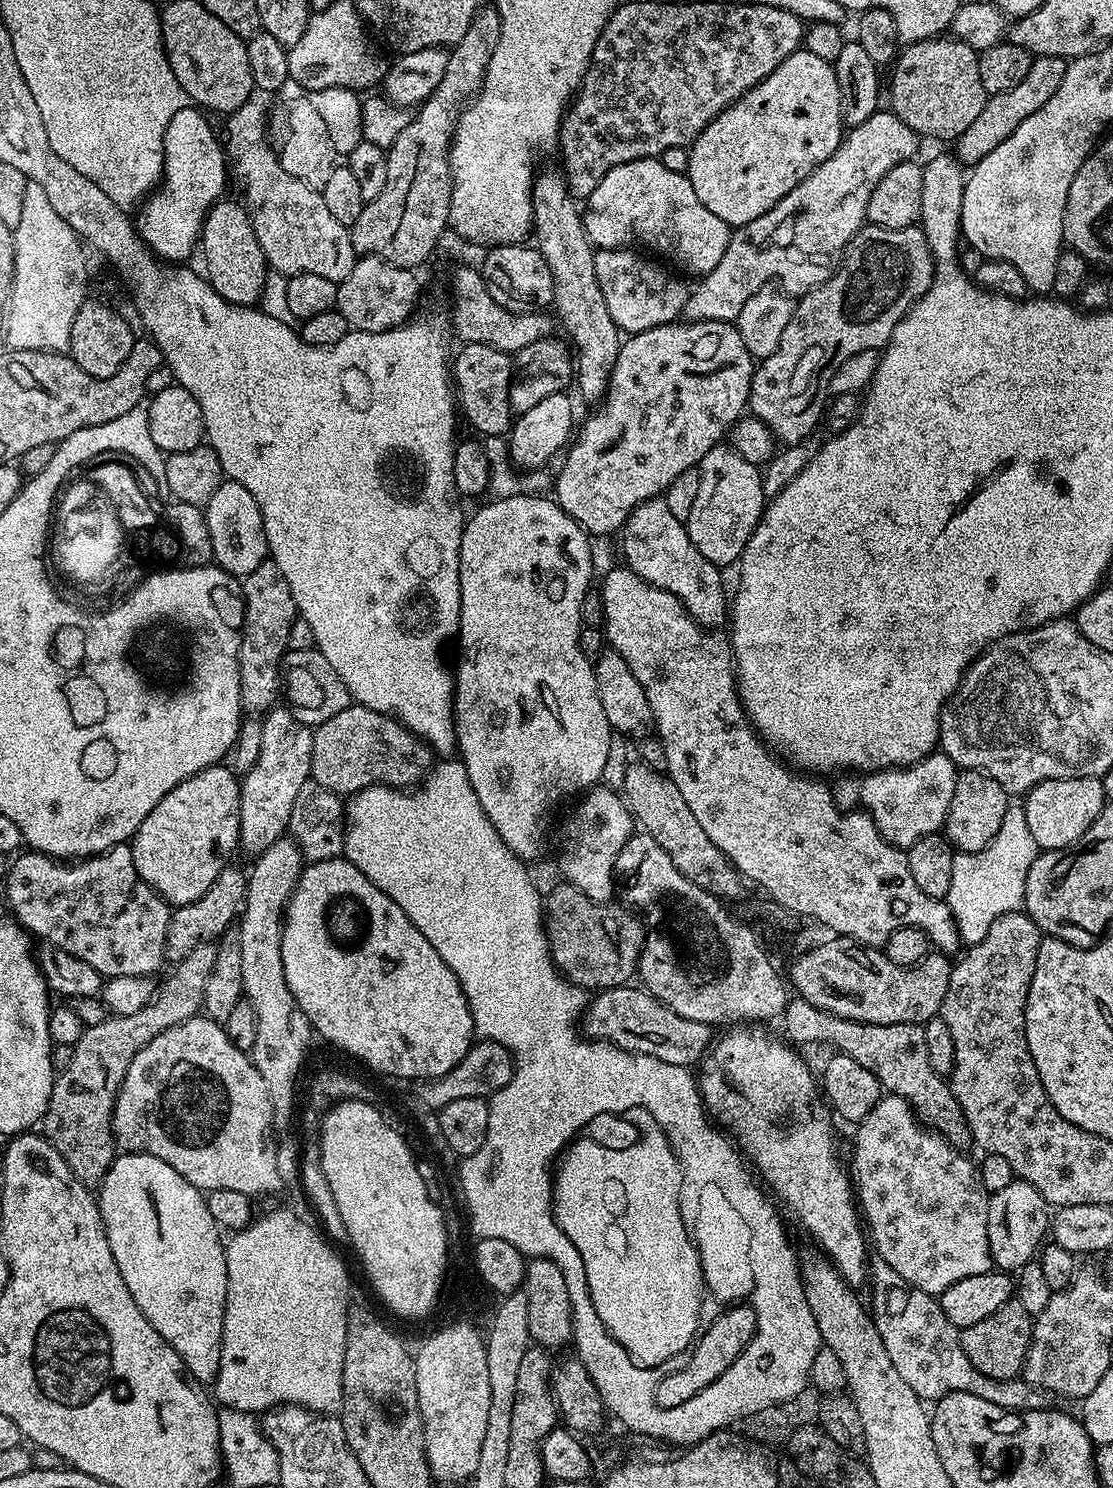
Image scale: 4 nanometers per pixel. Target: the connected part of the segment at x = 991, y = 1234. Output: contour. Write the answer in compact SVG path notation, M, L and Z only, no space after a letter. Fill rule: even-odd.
M1014 1178L1010 1186L991 1193L988 1197L986 1234L993 1265L1001 1272L1019 1273L1021 1268L1033 1263L1037 1246L1050 1228L1050 1206L1030 1182Z

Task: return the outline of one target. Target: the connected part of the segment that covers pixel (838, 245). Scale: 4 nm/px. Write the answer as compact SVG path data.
M877 110L866 122L848 128L838 150L822 166L798 182L762 218L754 218L754 222L733 231L718 266L703 273L704 281L689 291L683 319L735 322L742 306L746 306L746 298L773 282L778 282L789 296L799 298L829 280L846 246L865 227L874 186L894 166L913 159L920 144L921 137L891 110Z

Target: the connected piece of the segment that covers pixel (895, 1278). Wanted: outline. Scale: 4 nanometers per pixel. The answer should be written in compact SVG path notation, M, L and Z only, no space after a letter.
M882 1259L871 1261L871 1284L870 1315L882 1338L882 1346L886 1346L890 1362L894 1362L894 1370L898 1370L906 1386L910 1386L910 1390L914 1390L921 1400L935 1402L951 1392L969 1392L1011 1412L1038 1411L1049 1407L1049 1393L1034 1387L1026 1379L995 1380L974 1370L970 1358L966 1358L966 1350L962 1350L961 1329L956 1328L946 1314L942 1314L939 1299L910 1286L901 1276L894 1274L894 1270L890 1270Z

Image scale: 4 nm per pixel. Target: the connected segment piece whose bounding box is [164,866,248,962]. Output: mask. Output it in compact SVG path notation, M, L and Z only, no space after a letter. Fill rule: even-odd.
M229 866L210 882L210 890L202 894L189 904L179 905L173 911L172 921L168 927L168 937L164 947L167 959L172 962L179 962L190 954L190 950L198 950L198 946L219 941L225 932L233 927L234 921L239 917L244 907L244 895L248 889L248 878L245 869Z

